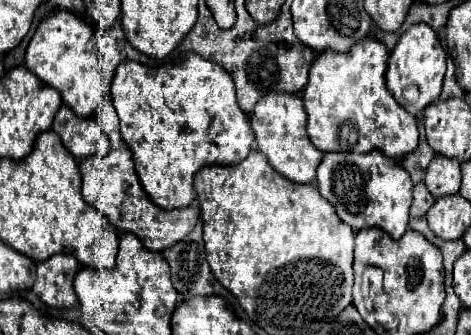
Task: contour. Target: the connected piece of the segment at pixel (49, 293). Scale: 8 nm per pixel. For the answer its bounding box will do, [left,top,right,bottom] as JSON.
[34,254,80,308]

